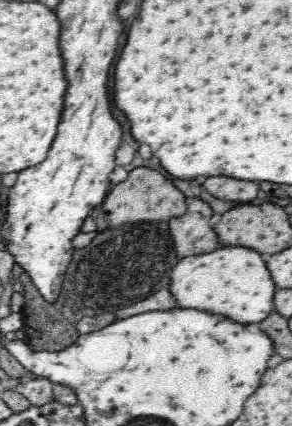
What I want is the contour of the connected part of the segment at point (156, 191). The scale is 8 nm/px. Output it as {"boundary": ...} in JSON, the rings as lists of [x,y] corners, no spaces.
{"boundary":[[[139,167],[129,173],[129,178],[111,189],[101,204],[101,211],[95,220],[96,229],[103,231],[109,227],[121,227],[125,223],[168,222],[170,219],[182,216],[187,209],[185,195],[173,187],[169,179],[161,173]]]}

